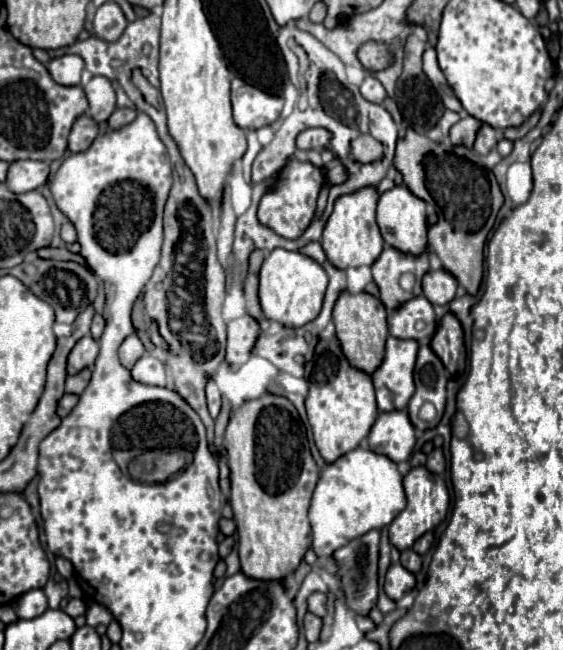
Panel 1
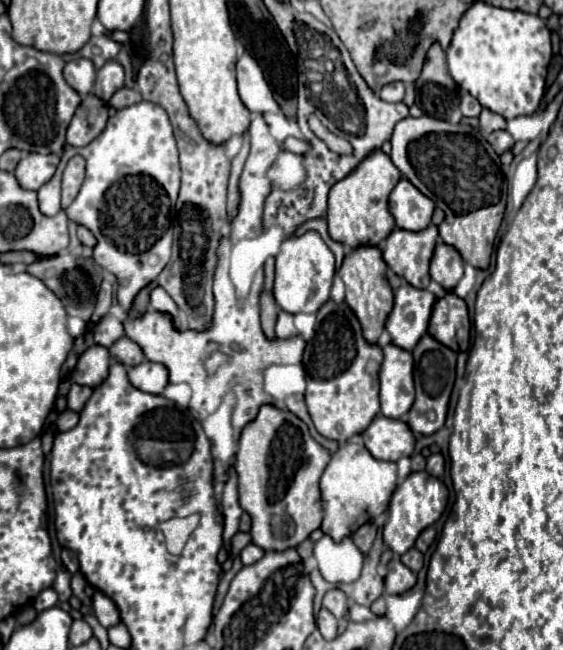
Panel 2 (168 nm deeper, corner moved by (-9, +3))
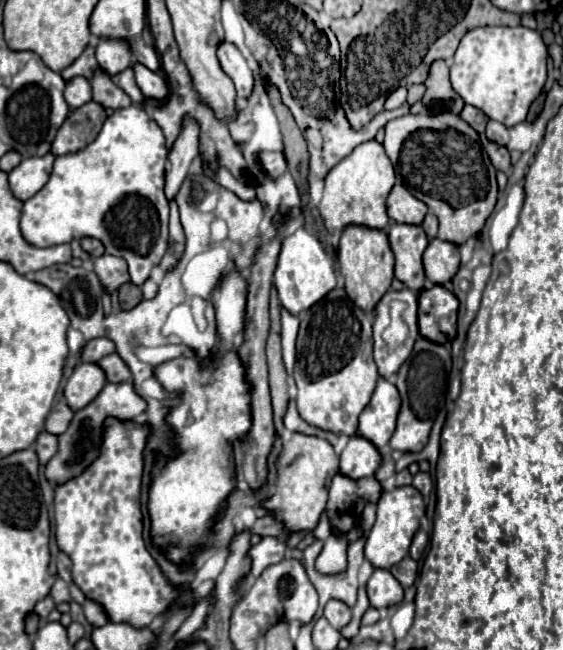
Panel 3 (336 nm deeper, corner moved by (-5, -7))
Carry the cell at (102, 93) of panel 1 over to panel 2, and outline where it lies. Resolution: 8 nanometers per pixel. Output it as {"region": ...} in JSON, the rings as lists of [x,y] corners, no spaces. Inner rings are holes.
{"region":[[[107,61],[99,71],[97,71],[97,79],[95,79],[95,87],[93,93],[97,97],[101,97],[103,101],[109,101],[109,97],[121,89],[123,85],[123,67],[119,61]]]}

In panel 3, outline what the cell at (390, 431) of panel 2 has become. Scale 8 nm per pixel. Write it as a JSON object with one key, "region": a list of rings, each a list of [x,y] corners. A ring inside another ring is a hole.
{"region":[[[355,435],[349,439],[347,447],[341,453],[339,469],[343,475],[351,479],[361,479],[361,477],[373,475],[381,465],[383,465],[381,451],[373,447],[369,439]]]}

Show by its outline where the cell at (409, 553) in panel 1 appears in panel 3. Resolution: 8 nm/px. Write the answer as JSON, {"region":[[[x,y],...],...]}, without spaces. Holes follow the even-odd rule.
{"region":[[[405,557],[401,563],[393,565],[389,571],[393,573],[393,577],[395,577],[403,587],[413,585],[413,581],[417,579],[417,563],[415,563],[411,557]]]}

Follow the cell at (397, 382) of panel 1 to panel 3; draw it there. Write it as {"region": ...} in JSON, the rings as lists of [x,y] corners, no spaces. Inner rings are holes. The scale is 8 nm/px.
{"region":[[[379,379],[371,403],[359,417],[359,435],[381,449],[393,435],[399,409],[401,395],[397,395],[397,387],[393,387],[393,383],[387,379]]]}

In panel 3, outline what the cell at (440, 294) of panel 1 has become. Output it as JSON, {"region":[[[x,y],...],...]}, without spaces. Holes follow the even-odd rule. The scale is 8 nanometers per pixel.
{"region":[[[439,237],[429,241],[429,247],[423,253],[423,267],[431,283],[445,285],[453,279],[459,265],[459,247],[455,243],[441,241]]]}

